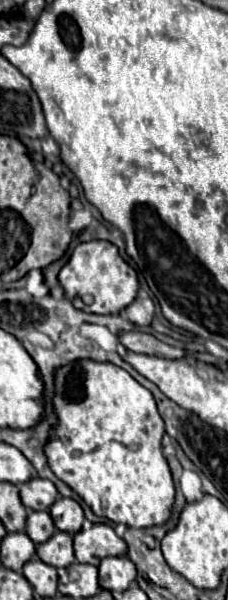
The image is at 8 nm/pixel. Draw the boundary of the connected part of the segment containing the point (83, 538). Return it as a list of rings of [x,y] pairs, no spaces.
[[[94,523],[94,525],[86,525],[74,535],[74,551],[80,563],[100,565],[104,557],[126,555],[128,545],[124,539],[120,539],[114,533],[110,525]]]

